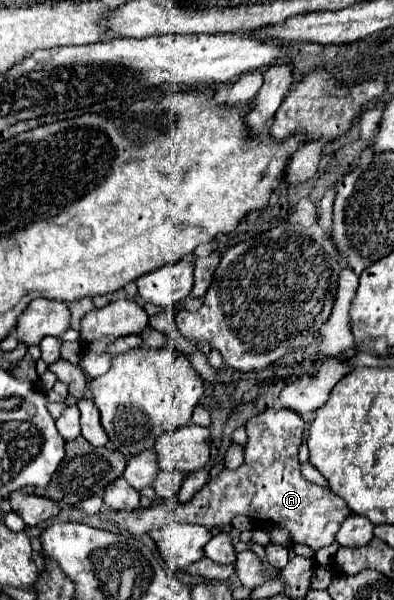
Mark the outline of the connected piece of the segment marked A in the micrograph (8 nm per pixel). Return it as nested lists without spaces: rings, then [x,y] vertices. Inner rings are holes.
[[[268,409],[256,417],[252,417],[246,423],[246,433],[248,433],[248,443],[246,443],[246,461],[234,469],[234,471],[220,471],[214,479],[210,479],[206,483],[208,489],[200,489],[192,503],[176,503],[170,505],[170,501],[162,501],[160,505],[152,505],[150,509],[138,509],[138,511],[118,511],[112,513],[108,511],[108,519],[116,521],[120,527],[128,529],[134,535],[144,535],[150,533],[152,529],[160,529],[172,521],[180,521],[180,523],[196,523],[196,525],[204,525],[208,529],[212,527],[224,527],[230,523],[230,519],[234,515],[246,515],[252,523],[256,525],[278,525],[282,529],[286,529],[292,537],[294,543],[304,543],[312,549],[320,549],[326,547],[330,543],[334,543],[334,535],[340,529],[340,523],[344,523],[344,519],[348,519],[348,515],[352,515],[350,507],[344,503],[344,499],[340,499],[336,493],[330,491],[330,487],[320,487],[314,485],[310,481],[306,481],[300,475],[300,463],[298,463],[298,445],[302,443],[302,433],[304,433],[304,419],[290,411],[290,409]]]

